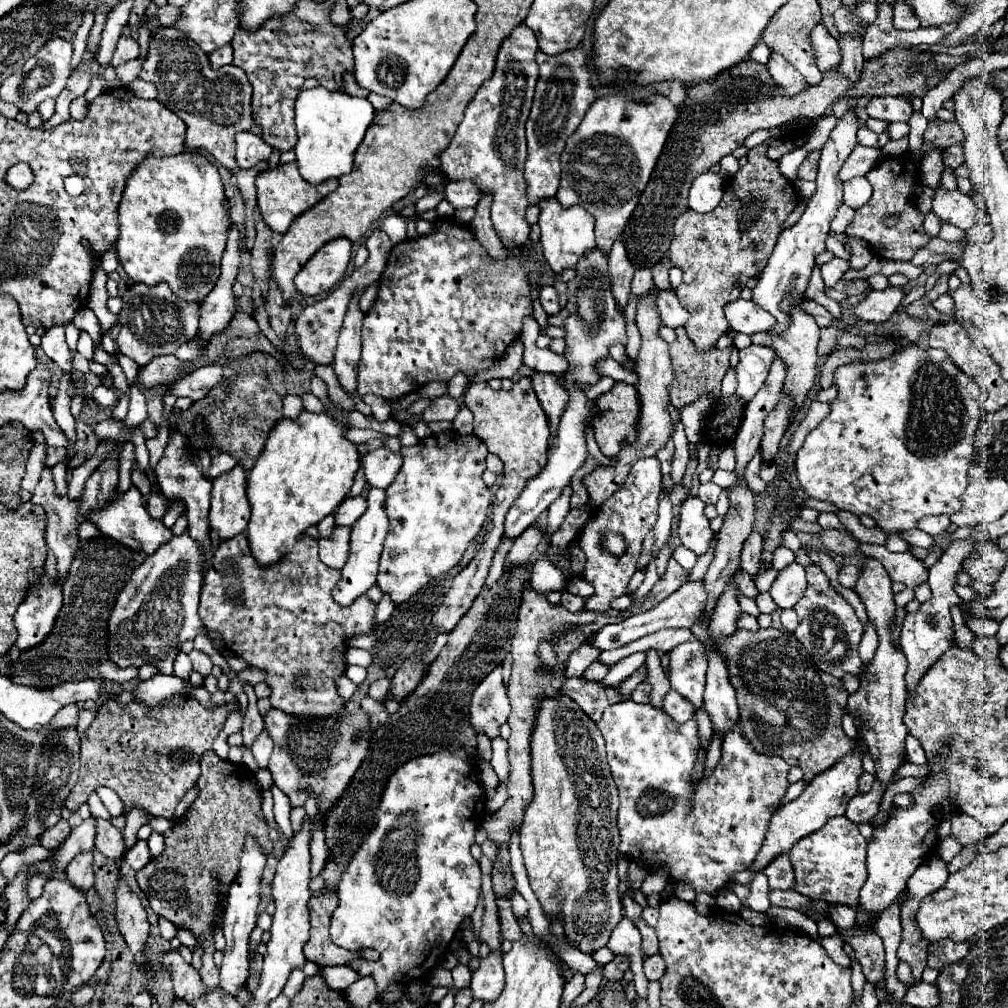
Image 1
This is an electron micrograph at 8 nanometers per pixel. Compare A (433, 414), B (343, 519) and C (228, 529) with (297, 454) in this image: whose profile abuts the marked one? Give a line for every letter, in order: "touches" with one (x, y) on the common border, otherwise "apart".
A: apart
B: touches (339, 504)
C: touches (248, 500)

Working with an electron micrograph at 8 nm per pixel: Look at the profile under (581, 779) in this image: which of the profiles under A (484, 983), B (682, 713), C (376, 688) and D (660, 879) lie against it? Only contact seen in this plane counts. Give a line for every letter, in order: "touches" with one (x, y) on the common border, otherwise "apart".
A: apart
B: apart
C: apart
D: apart

